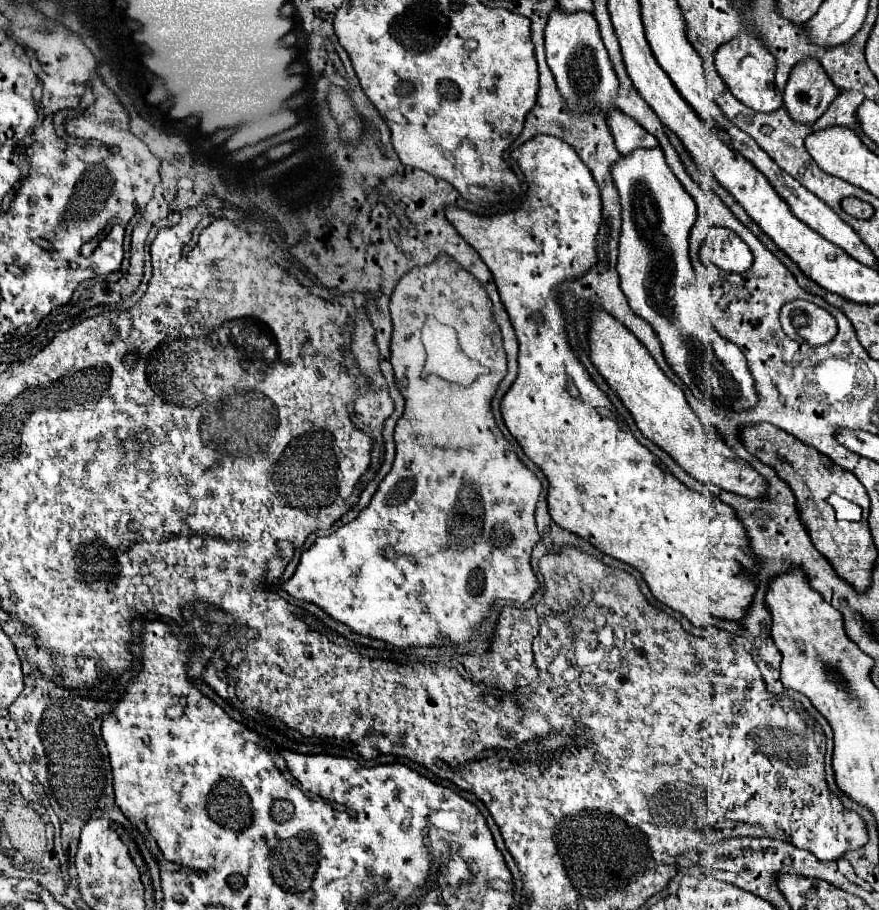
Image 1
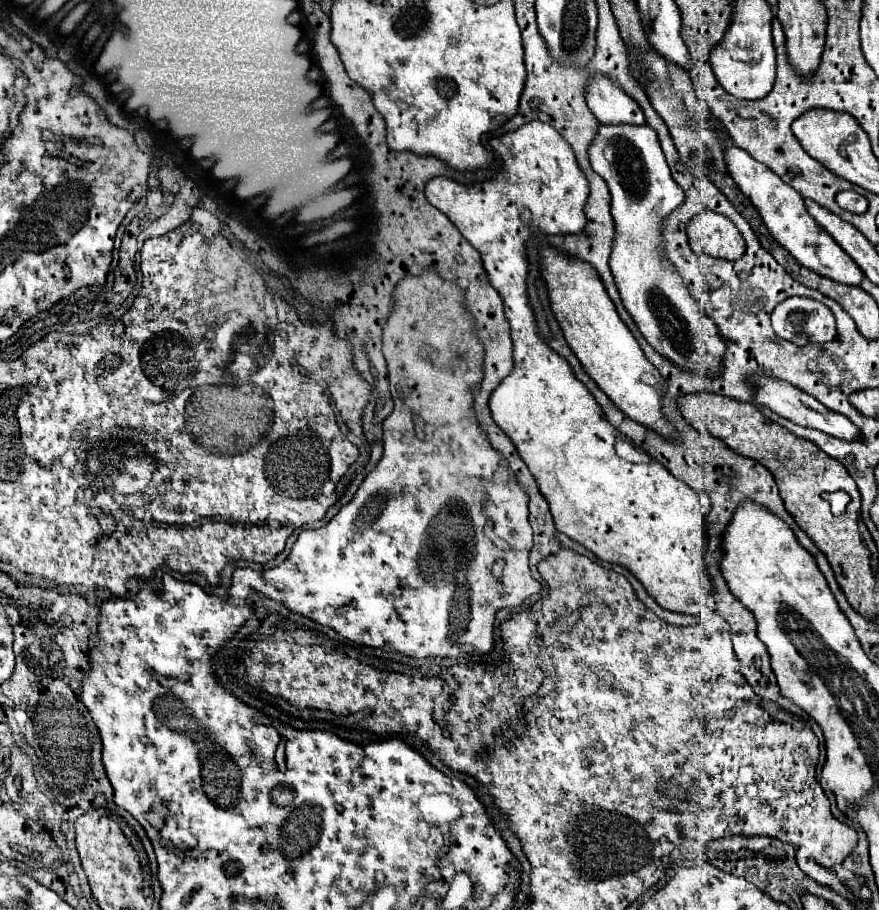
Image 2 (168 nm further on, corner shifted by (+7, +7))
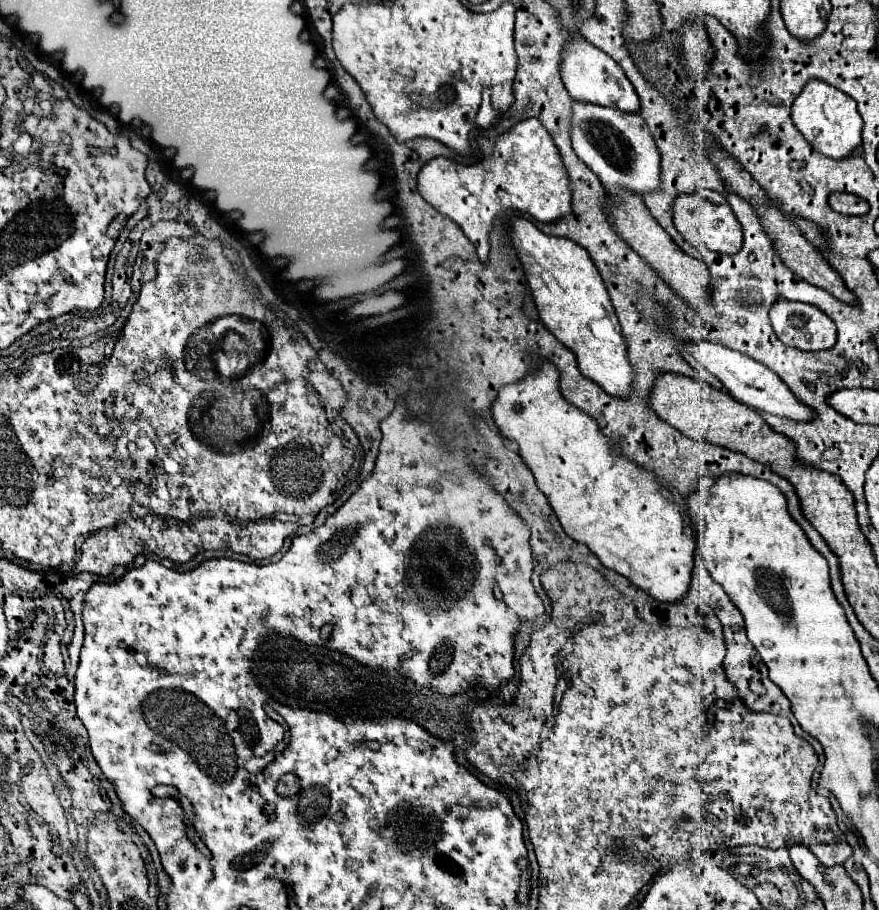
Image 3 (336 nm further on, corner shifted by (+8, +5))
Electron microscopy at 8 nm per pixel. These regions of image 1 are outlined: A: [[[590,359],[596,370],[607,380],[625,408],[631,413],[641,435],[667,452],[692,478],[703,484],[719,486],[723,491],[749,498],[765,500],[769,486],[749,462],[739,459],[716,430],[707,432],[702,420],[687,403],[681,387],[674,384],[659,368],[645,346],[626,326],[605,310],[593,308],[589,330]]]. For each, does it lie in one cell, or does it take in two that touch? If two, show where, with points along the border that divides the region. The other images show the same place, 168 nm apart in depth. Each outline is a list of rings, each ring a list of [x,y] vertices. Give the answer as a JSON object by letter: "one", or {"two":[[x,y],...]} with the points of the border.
{"A":"one"}

